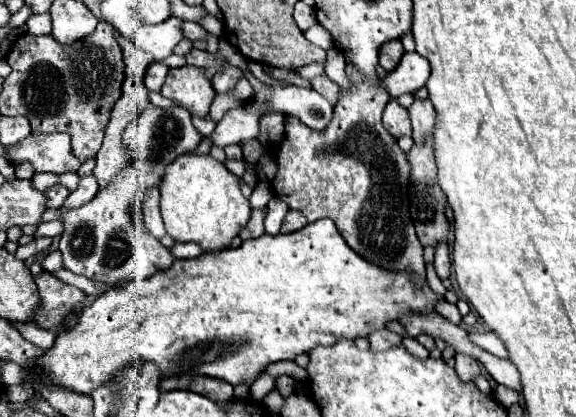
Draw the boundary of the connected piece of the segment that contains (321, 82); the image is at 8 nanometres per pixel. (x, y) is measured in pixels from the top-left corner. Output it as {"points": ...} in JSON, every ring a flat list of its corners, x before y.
{"points":[[320,75,320,77,314,77,312,79,312,87,320,93,320,95,324,95,332,105,336,103,336,99,338,99,338,91,340,91,340,87,334,83,334,81,330,81,326,75]]}

